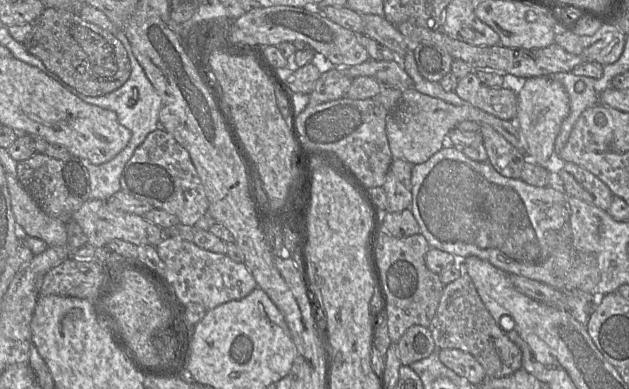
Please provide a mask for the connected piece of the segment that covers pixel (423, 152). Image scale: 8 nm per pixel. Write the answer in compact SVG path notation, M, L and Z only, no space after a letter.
M415 88L402 91L398 105L390 111L386 119L386 132L394 158L400 158L412 165L426 162L441 150L443 140L448 133L463 121L474 121L480 125L489 125L514 147L526 153L527 142L514 120L503 120L471 104L456 106L439 98L422 94Z

